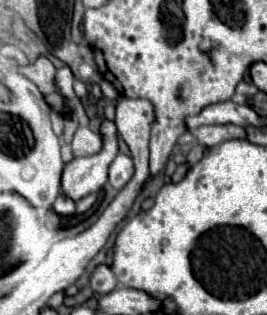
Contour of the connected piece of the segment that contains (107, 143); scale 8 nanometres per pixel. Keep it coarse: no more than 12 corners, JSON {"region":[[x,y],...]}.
{"region":[[111,120],[99,126],[99,154],[73,158],[61,174],[61,194],[73,202],[107,182],[119,152]]}

